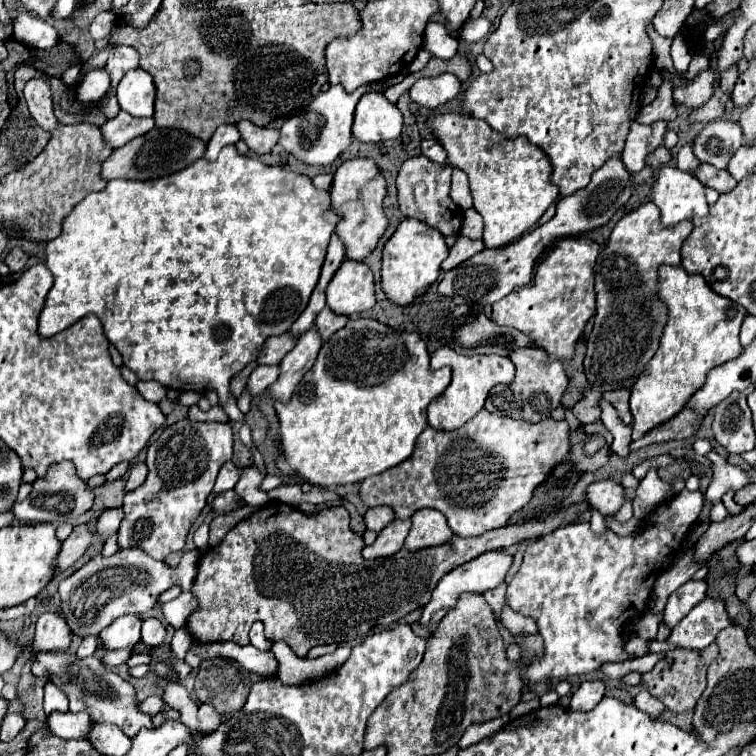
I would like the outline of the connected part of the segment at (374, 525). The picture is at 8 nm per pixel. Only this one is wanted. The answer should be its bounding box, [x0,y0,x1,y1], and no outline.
[365,505,395,533]

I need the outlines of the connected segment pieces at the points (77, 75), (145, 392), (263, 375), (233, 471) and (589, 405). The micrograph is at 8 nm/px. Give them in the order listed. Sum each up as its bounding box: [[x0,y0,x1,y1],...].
[[63,65,81,87],[135,381,167,403],[245,365,279,397],[213,461,241,493],[573,389,601,423]]

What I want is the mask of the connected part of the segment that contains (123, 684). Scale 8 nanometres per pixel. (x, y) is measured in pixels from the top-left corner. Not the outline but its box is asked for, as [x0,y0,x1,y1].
[33,653,153,737]

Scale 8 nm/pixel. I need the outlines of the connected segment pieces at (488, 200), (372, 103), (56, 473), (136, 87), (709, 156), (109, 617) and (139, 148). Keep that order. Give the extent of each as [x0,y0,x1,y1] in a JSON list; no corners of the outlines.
[[429,111,557,247],[353,93,403,143],[11,463,93,525],[117,69,155,117],[695,121,743,169],[59,549,183,635],[101,127,205,181]]

